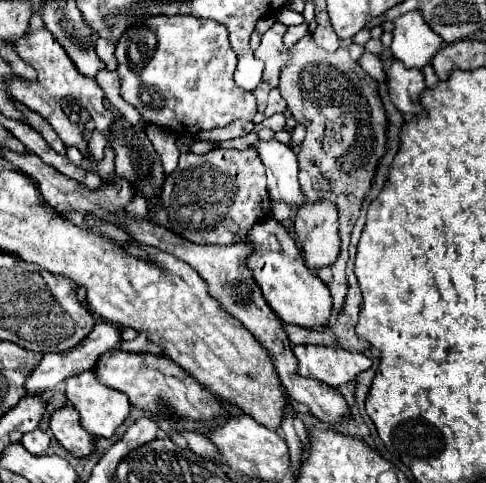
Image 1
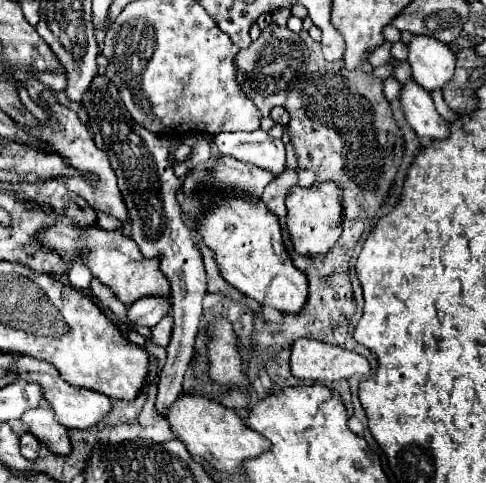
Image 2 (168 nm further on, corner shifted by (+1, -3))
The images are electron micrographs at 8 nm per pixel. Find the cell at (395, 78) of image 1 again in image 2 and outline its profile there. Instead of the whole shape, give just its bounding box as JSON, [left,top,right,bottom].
[400,81,450,141]

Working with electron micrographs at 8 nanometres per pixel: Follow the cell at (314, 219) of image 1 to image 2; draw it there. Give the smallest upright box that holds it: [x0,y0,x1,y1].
[286,183,342,255]

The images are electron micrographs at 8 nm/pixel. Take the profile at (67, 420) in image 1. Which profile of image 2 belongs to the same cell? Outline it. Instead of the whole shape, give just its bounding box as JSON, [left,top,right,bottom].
[22,407,70,455]

